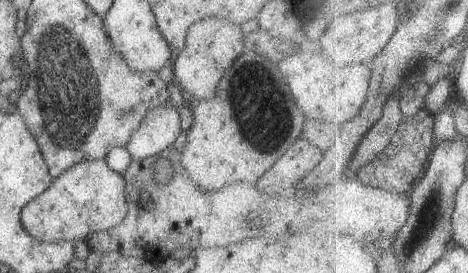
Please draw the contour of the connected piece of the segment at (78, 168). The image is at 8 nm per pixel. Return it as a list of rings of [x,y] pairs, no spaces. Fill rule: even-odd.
[[[104,159],[82,160],[66,168],[34,200],[22,208],[23,228],[38,241],[85,241],[94,232],[117,226],[128,213],[125,181]]]

